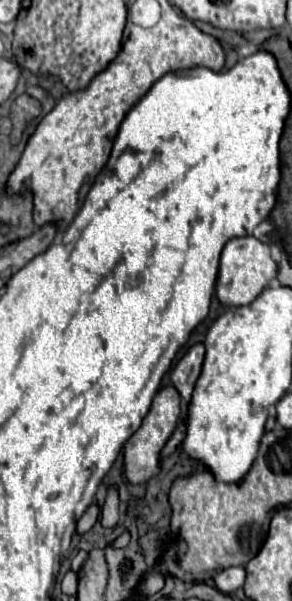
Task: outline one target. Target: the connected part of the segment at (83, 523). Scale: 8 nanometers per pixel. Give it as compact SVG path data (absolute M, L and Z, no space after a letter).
M91 504L77 522L77 534L85 534L87 530L91 530L91 526L97 522L97 518L99 518L99 508L95 504Z

